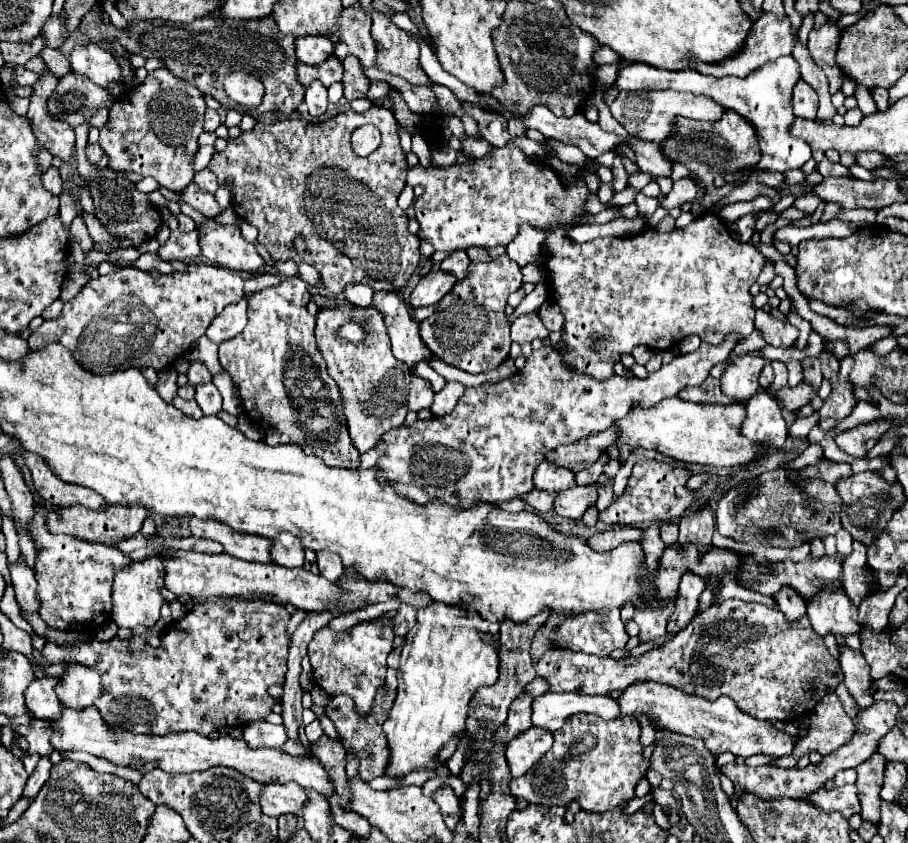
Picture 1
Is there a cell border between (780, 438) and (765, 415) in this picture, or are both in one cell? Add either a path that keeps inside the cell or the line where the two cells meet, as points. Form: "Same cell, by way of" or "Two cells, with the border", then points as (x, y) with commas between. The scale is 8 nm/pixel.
Same cell, by way of (774, 428)

